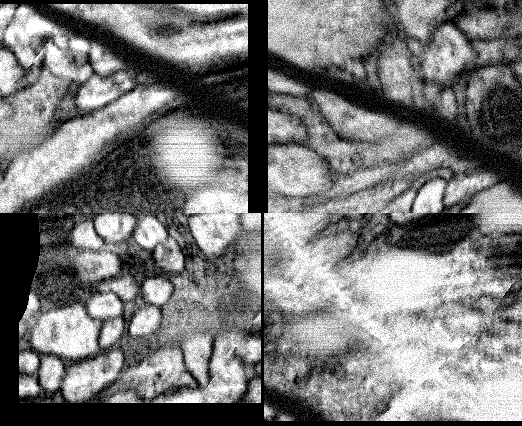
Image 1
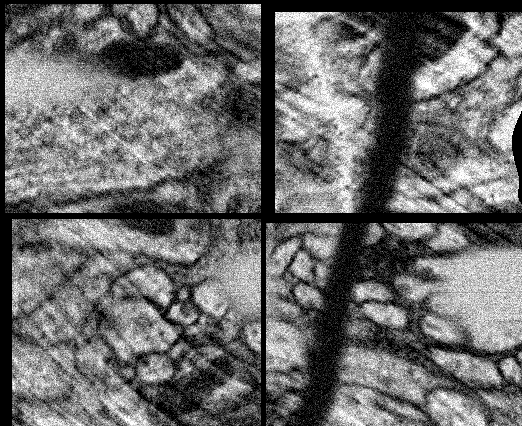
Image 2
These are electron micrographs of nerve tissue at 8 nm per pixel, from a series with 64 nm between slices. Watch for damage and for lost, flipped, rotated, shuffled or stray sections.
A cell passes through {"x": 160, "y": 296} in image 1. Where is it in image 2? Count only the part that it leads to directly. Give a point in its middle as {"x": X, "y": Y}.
{"x": 375, "y": 290}

